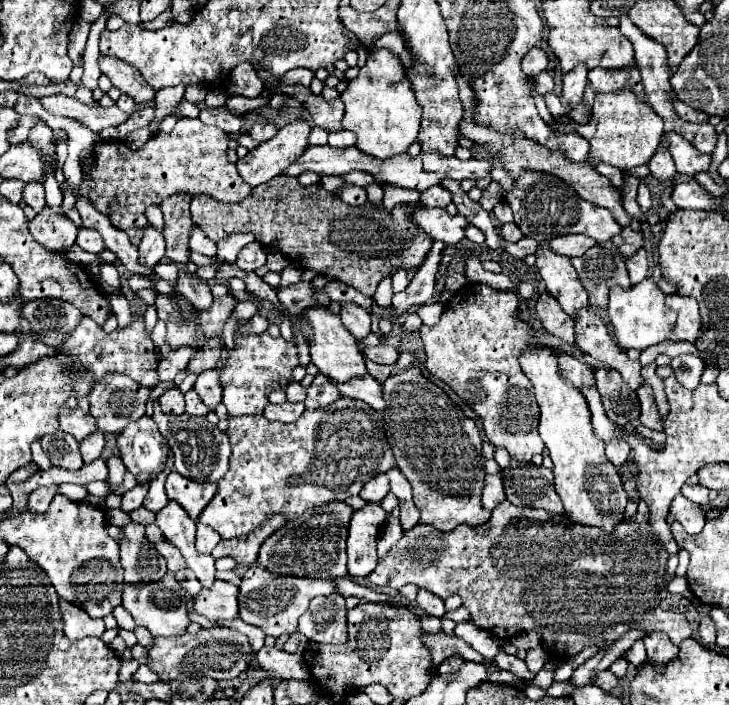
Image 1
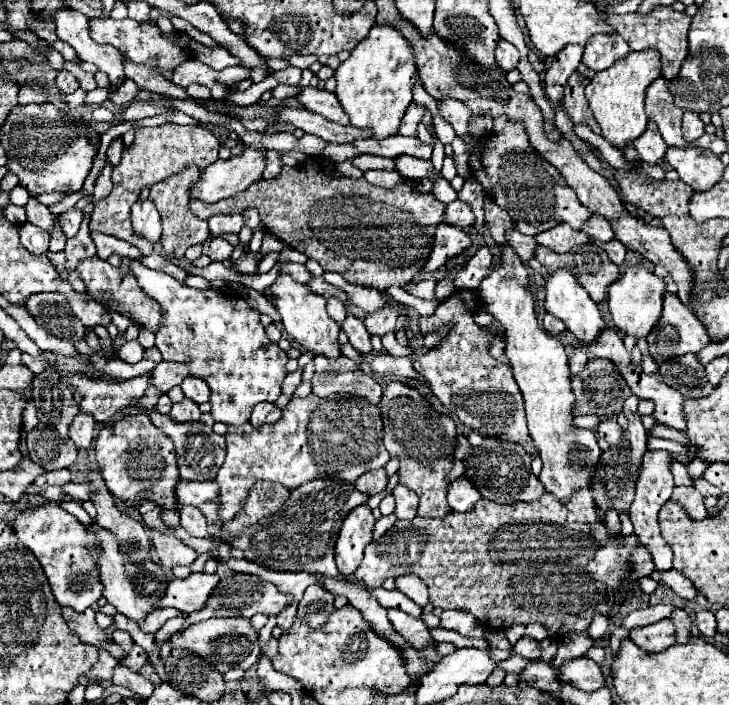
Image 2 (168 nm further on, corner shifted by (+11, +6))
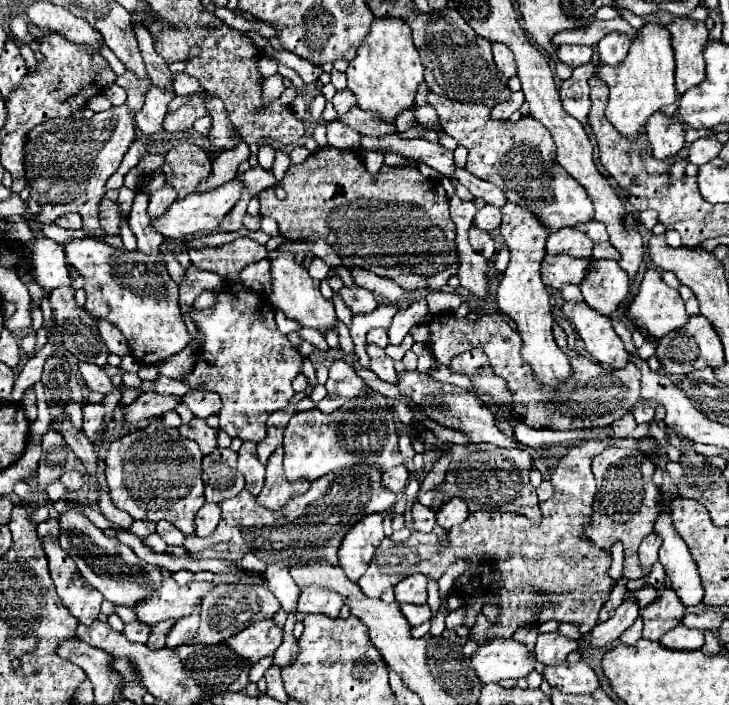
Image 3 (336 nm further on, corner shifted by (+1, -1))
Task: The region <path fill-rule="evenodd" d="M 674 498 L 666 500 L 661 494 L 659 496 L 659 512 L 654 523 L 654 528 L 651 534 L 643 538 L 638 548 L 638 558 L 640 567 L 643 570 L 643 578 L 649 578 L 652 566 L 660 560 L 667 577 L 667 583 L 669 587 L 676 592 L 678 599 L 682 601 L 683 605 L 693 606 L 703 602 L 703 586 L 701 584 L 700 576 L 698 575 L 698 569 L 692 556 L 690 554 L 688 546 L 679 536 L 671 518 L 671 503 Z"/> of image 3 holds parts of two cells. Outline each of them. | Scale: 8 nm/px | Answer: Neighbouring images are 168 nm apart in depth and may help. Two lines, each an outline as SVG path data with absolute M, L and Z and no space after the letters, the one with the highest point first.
M662 494L659 496L659 512L654 523L653 532L661 541L659 560L664 567L669 587L676 592L678 599L682 601L683 605L693 606L703 602L703 586L688 546L684 543L682 537L679 536L677 530L674 529L671 518L671 503L673 503L674 499L677 499L677 497L674 496L674 498L666 500Z
M652 531L651 534L643 538L638 548L638 558L640 567L643 570L643 578L649 578L652 566L658 562L661 541Z

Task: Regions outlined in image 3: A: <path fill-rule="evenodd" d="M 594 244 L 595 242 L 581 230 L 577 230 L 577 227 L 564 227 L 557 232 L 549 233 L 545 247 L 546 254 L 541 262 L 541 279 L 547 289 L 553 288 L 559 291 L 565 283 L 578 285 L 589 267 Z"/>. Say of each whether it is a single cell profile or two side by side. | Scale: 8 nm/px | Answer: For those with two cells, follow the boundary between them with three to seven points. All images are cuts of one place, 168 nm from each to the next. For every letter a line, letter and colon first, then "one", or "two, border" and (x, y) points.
A: two, border (546, 253), (563, 253), (588, 259)

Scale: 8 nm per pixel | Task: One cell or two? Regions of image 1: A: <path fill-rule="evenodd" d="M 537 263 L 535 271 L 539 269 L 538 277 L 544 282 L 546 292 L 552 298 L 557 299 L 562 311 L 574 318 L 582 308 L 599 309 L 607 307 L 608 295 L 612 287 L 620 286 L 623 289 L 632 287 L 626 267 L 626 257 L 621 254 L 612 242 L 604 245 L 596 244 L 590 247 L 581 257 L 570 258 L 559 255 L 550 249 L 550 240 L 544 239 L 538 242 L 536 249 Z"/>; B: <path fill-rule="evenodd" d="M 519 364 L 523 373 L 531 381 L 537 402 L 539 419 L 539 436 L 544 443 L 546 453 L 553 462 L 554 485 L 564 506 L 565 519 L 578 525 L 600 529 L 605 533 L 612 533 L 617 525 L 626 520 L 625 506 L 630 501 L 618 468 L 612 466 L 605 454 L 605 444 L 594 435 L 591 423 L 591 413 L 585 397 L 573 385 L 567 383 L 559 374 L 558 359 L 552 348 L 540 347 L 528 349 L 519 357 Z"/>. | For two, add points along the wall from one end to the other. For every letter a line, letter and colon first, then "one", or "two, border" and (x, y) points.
A: two, border (572, 258), (572, 267), (575, 270), (578, 281), (587, 293), (590, 305)
B: one

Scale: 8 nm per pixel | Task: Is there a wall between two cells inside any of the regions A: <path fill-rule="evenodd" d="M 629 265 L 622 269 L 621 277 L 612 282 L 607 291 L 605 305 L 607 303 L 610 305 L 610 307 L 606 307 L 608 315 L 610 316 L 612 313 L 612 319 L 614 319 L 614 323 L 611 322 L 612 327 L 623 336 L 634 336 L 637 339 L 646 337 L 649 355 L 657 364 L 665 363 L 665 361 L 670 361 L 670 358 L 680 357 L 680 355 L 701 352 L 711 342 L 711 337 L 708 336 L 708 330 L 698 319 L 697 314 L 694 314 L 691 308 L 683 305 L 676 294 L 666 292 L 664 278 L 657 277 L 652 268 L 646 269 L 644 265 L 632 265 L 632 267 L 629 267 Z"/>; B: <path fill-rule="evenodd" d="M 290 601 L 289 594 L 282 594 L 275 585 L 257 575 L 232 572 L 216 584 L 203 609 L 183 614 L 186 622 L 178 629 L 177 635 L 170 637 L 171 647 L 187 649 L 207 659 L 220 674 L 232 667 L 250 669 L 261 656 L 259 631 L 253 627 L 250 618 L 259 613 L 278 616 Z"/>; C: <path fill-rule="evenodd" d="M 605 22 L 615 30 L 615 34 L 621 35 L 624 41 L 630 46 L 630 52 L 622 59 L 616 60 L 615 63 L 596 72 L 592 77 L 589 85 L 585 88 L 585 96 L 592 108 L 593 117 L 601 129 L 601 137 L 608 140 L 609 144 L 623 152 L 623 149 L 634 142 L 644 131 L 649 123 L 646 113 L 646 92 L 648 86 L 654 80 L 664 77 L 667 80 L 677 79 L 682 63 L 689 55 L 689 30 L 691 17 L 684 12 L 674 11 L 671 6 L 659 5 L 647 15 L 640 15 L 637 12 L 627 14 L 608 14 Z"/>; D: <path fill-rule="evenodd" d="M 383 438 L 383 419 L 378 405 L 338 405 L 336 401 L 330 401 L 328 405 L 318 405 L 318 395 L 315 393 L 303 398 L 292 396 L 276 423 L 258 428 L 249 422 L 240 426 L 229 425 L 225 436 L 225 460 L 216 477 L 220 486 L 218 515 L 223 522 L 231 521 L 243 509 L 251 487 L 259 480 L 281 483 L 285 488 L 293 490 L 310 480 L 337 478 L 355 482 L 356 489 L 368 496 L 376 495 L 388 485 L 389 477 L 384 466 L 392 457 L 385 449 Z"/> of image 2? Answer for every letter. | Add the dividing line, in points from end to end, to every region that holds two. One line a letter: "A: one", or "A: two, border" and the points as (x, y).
A: two, border (666, 293), (662, 299), (661, 314), (646, 337)
B: two, border (249, 619), (245, 617), (210, 617), (190, 624), (178, 634)
C: two, border (631, 50), (643, 49), (648, 46), (654, 47), (659, 52), (660, 72), (663, 76)
D: two, border (383, 468), (368, 469), (354, 481)

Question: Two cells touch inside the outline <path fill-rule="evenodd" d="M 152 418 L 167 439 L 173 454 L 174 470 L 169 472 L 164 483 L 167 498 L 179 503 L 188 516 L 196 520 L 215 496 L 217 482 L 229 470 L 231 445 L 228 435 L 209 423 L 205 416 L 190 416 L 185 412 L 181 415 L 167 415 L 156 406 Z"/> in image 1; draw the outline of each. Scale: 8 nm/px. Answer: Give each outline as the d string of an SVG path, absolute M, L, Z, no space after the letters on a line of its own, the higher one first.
M157 406L152 418L170 445L175 472L191 481L201 483L217 483L225 476L229 470L229 456L231 456L231 445L226 432L209 423L205 416L190 416L185 412L181 415L167 415Z
M174 470L169 472L164 483L167 498L179 503L194 520L198 519L201 511L210 503L217 489L217 483L191 481Z

